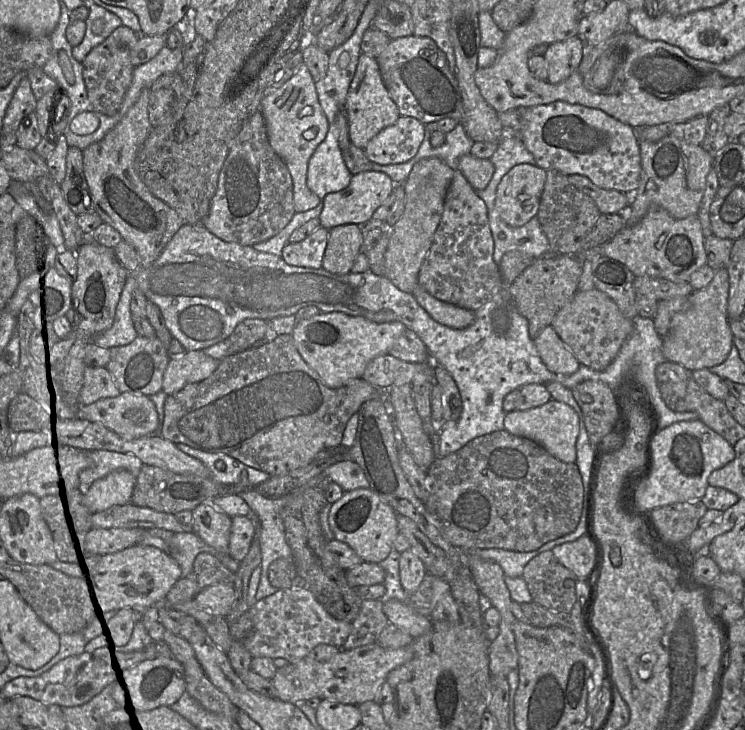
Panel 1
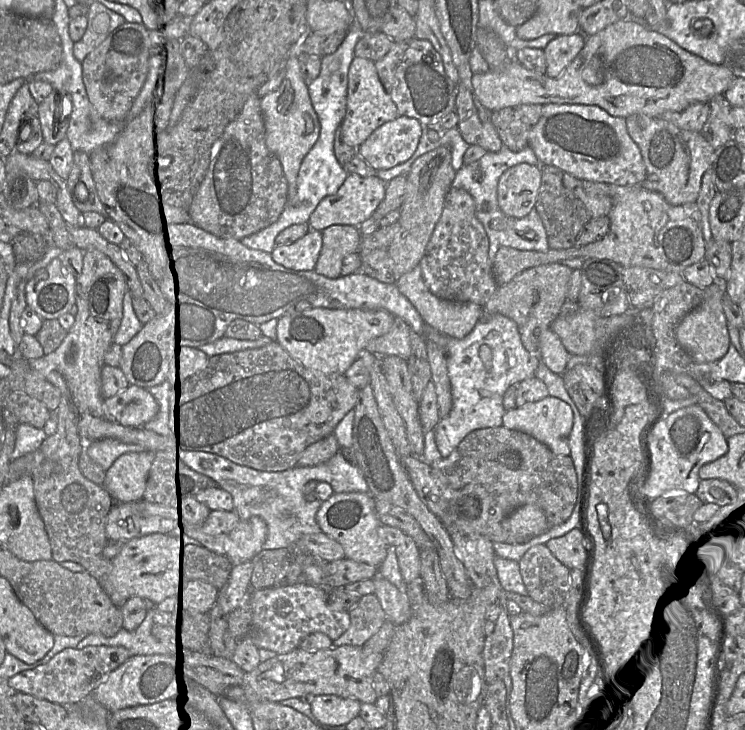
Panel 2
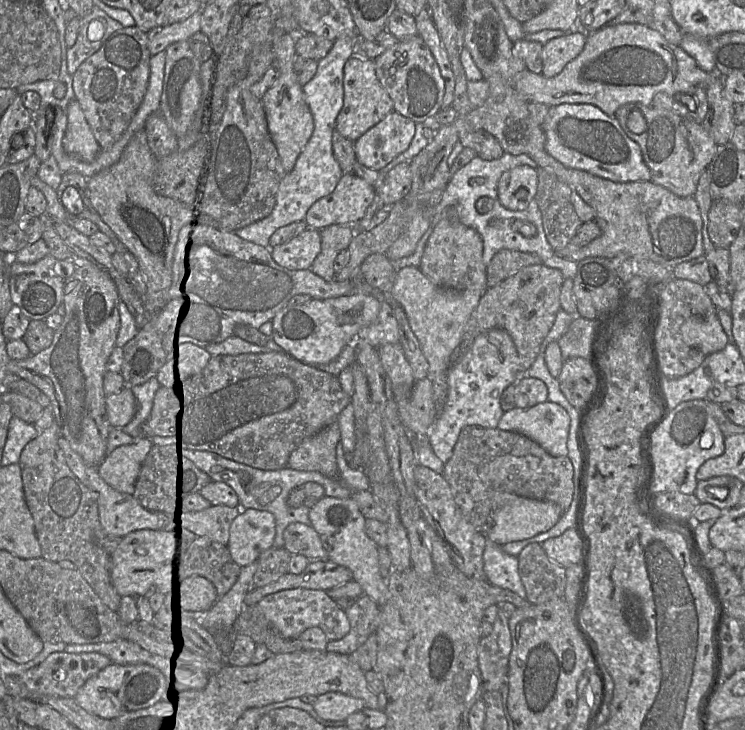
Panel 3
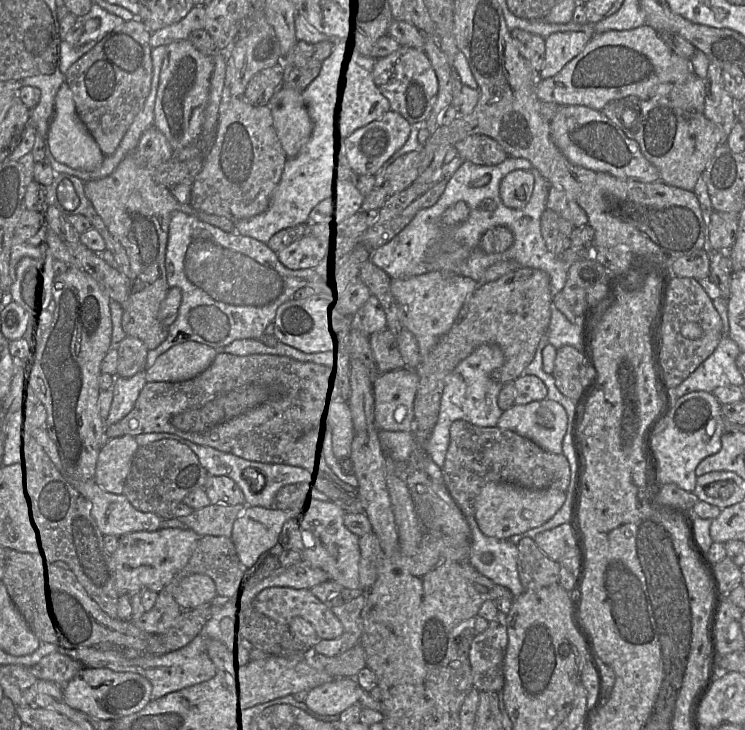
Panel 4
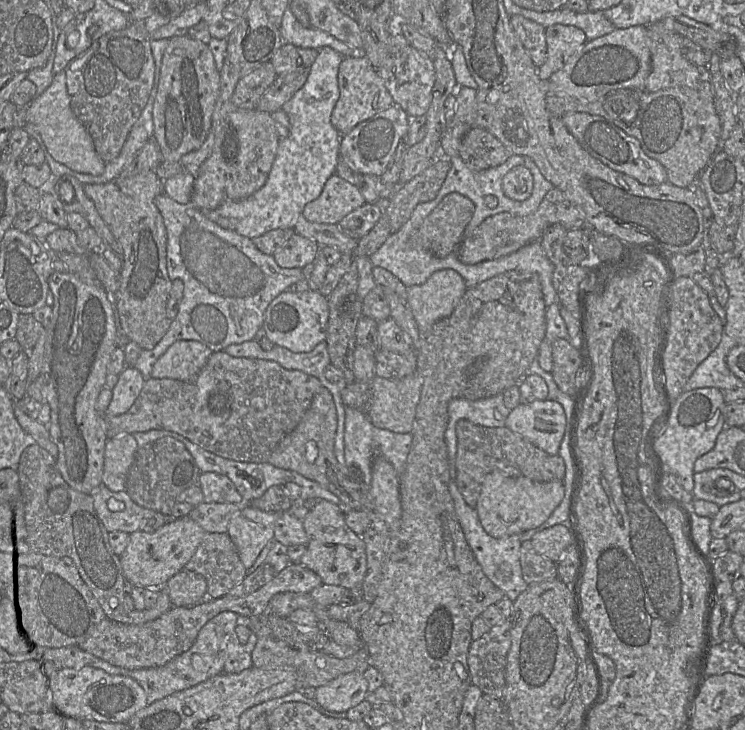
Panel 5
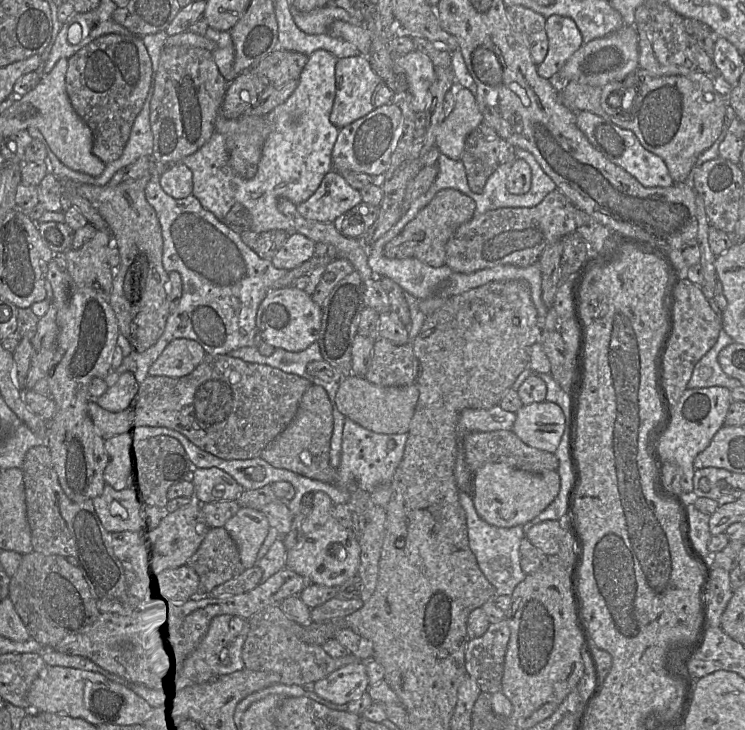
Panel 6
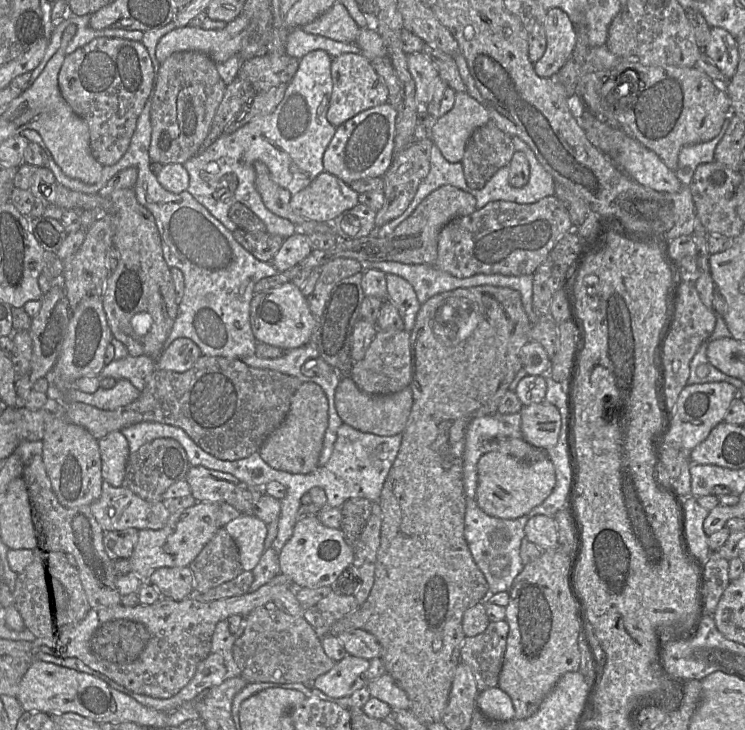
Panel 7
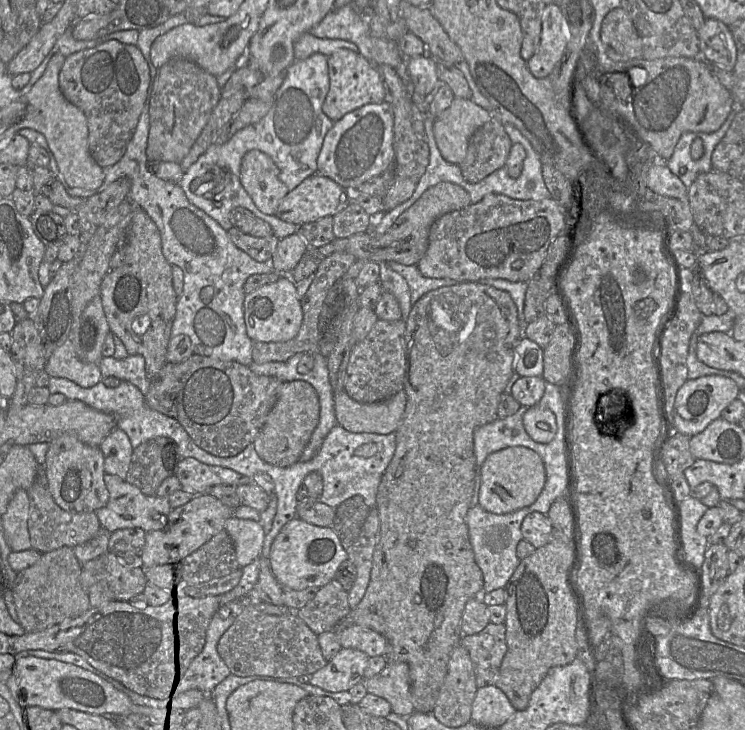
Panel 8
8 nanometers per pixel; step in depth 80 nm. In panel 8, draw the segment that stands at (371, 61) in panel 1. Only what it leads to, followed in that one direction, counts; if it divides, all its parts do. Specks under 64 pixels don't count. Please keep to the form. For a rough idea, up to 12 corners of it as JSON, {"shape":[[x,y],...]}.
{"shape":[[359,52],[328,57],[322,110],[333,122],[385,100],[376,65]]}

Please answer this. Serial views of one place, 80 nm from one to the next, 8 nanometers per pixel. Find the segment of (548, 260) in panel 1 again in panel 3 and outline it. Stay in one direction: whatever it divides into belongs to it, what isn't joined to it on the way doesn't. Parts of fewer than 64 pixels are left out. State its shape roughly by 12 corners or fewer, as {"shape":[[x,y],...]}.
{"shape":[[556,268],[485,289],[451,365],[478,335],[510,335],[527,372],[561,309]]}

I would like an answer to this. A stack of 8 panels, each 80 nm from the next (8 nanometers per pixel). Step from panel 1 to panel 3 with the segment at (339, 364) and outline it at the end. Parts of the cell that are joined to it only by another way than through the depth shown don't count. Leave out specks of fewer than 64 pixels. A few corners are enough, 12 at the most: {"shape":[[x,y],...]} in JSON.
{"shape":[[368,293],[288,305],[272,339],[300,362],[336,359],[378,317]]}

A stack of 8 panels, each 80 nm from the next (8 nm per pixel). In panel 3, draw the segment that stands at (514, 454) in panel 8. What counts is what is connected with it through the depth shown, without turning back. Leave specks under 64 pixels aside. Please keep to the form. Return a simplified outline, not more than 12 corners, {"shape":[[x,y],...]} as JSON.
{"shape":[[495,495],[486,537],[498,545],[551,529],[550,501]]}

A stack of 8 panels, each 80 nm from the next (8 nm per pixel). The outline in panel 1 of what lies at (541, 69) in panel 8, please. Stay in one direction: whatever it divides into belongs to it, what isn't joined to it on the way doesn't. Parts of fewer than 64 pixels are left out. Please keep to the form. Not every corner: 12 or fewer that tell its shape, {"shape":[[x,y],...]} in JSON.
{"shape":[[578,37],[550,44],[544,53],[548,82],[558,84],[579,67]]}

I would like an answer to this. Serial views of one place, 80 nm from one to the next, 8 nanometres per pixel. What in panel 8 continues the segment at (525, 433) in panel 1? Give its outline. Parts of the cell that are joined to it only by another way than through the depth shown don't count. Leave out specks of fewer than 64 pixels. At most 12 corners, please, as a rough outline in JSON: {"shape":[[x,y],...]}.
{"shape":[[534,405],[523,427],[533,441],[549,443],[557,431],[551,410]]}

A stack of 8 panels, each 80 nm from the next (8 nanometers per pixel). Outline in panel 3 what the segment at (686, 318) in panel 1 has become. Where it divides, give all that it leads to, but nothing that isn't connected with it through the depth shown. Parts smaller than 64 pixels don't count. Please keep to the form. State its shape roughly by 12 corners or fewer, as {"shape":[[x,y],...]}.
{"shape":[[717,315],[690,317],[683,341],[705,356],[728,338]]}

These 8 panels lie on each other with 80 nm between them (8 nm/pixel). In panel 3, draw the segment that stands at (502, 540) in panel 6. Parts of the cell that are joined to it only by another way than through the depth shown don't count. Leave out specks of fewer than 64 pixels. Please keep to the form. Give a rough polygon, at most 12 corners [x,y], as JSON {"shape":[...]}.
{"shape":[[487,540],[483,568],[489,583],[526,599],[518,557]]}

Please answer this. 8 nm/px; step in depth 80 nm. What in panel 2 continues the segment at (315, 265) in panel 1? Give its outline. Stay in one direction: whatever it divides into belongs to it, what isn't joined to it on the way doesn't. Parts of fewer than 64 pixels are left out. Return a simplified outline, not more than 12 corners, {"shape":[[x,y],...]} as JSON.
{"shape":[[322,232],[276,246],[273,260],[295,271],[314,270]]}

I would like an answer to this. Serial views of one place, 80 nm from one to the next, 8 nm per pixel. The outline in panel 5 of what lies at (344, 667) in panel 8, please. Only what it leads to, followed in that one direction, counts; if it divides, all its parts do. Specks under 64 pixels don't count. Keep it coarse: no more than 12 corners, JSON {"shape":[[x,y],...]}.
{"shape":[[363,673],[315,689],[324,709],[346,713],[369,695]]}

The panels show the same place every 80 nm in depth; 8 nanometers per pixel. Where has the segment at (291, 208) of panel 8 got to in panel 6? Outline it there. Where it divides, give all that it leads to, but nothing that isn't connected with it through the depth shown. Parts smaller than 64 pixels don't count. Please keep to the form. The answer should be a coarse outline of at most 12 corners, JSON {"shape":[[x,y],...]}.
{"shape":[[339,172],[324,176],[296,207],[308,220],[333,223],[359,203]]}

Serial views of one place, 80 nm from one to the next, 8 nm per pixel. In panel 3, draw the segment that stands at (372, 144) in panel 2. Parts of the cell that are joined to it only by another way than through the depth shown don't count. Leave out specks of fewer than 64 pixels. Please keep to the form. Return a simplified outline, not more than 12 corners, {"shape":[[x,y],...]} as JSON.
{"shape":[[392,111],[353,142],[379,172],[408,149],[416,123]]}

